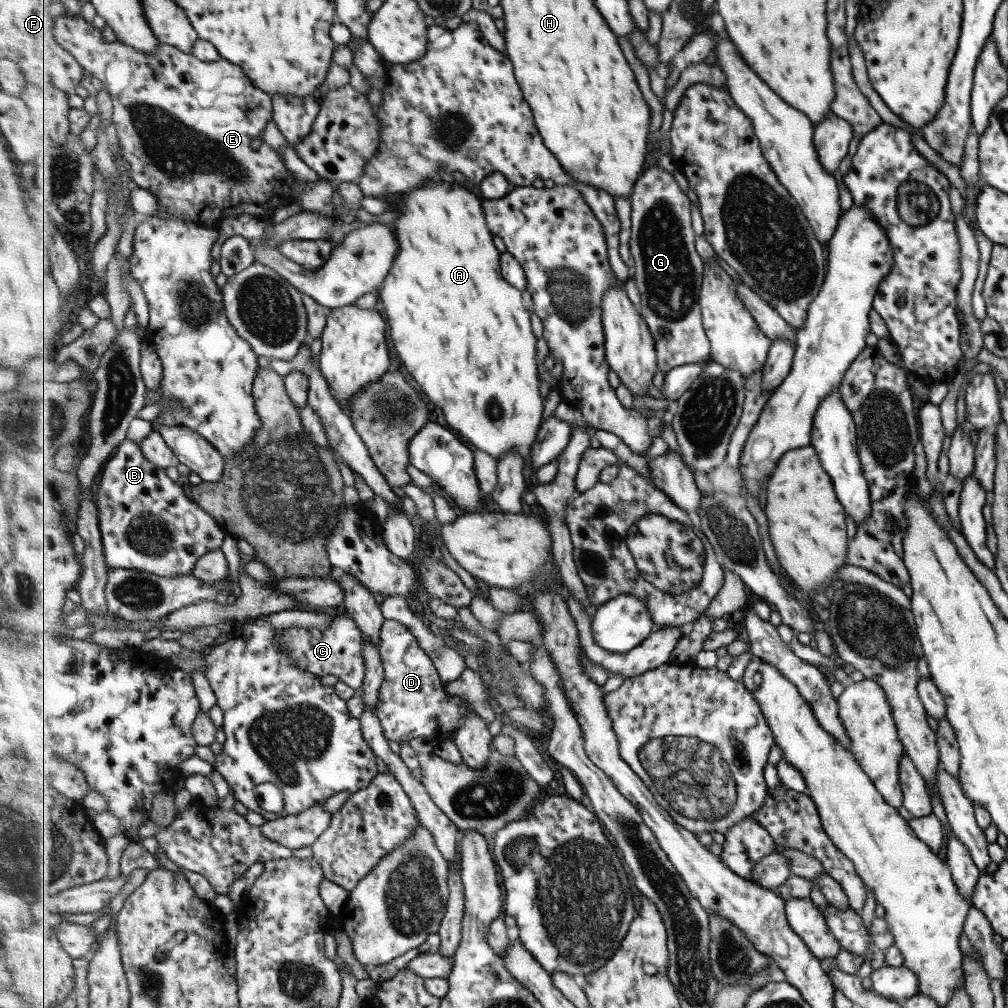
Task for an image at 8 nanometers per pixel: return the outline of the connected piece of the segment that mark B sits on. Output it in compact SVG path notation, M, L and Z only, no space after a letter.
M125 439L102 469L97 491L97 508L104 553L110 568L147 571L161 577L192 575L197 561L223 546L228 535L217 519L191 498L180 483L165 474L165 467L151 462L135 442Z

